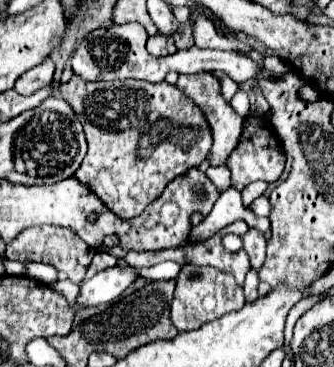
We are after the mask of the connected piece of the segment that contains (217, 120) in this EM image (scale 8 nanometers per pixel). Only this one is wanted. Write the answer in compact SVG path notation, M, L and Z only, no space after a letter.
M209 73L179 75L177 87L179 87L181 91L185 91L185 93L199 105L199 109L203 111L203 115L205 115L209 127L211 127L211 133L213 133L213 147L211 147L211 151L209 151L209 155L207 155L209 165L211 165L211 167L223 165L223 163L227 161L229 153L233 151L233 145L237 145L237 137L241 135L241 121L243 121L243 117L239 117L239 115L231 109L229 101L225 101L225 99L221 97L219 79L213 77L213 75L209 75Z

